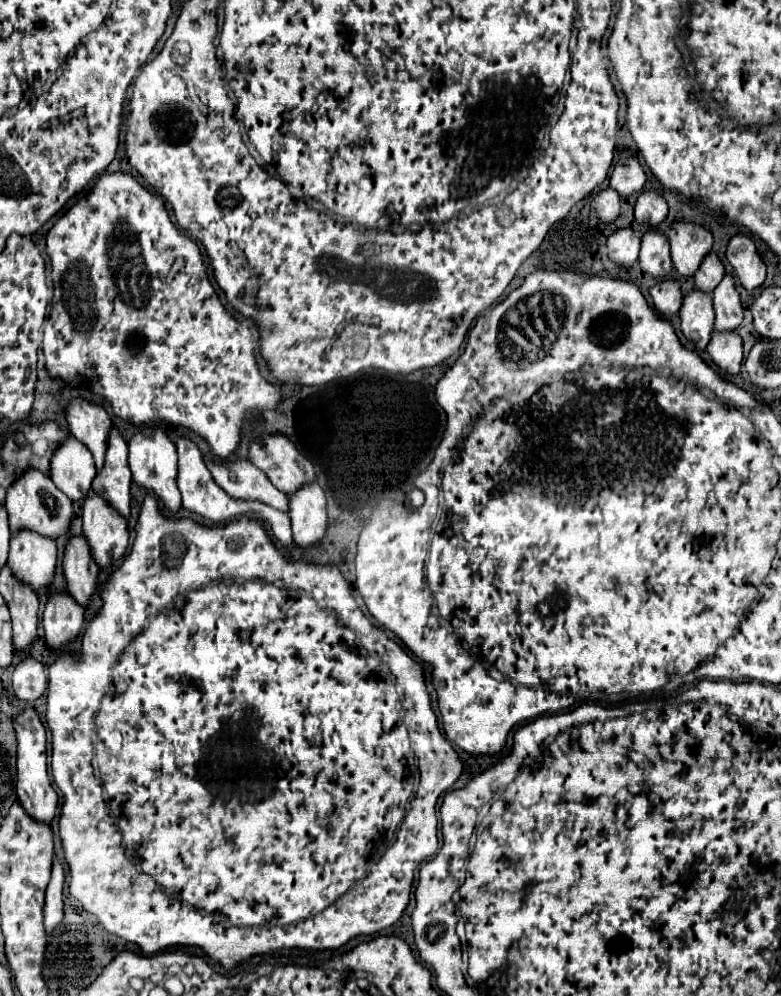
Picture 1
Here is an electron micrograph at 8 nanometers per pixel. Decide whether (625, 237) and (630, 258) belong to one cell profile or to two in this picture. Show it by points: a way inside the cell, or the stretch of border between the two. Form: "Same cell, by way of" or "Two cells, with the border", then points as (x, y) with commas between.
Same cell, by way of (623, 247)

